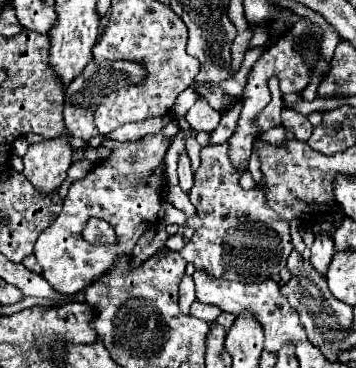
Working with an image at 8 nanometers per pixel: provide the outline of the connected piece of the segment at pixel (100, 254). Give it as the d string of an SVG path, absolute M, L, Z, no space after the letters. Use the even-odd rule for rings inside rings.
M163 132L147 134L139 138L137 142L129 140L123 142L119 148L111 150L111 154L105 160L99 160L91 172L83 178L71 184L67 198L63 200L63 210L57 216L57 220L37 238L35 242L35 258L43 268L43 278L57 290L59 294L77 294L85 290L97 276L105 274L115 258L119 256L129 256L137 244L137 240L159 220L159 210L161 210L161 200L163 200L163 190L165 190L165 154L171 148L171 136ZM95 216L105 222L109 222L117 234L117 244L113 246L93 246L81 238L81 230L85 228L87 220Z

